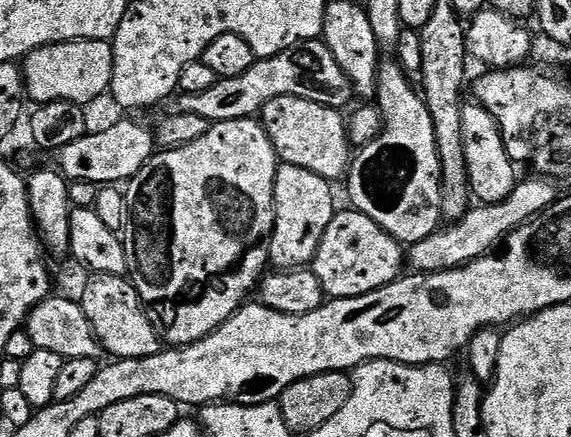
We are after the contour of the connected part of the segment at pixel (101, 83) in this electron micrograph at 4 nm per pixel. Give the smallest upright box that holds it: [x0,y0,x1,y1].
[22,40,112,105]

